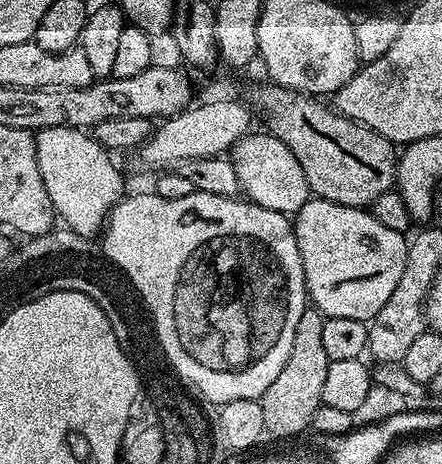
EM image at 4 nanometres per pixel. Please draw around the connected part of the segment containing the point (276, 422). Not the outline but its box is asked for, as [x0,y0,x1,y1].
[260,308,330,438]

